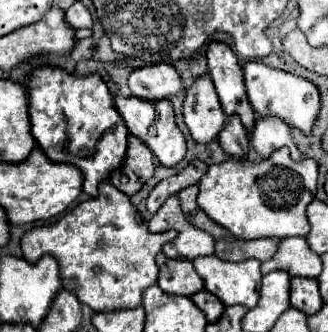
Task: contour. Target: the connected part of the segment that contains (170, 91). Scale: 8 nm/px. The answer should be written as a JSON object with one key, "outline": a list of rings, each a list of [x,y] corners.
{"outline":[[[153,64],[137,68],[129,76],[131,94],[143,100],[165,100],[175,96],[181,86],[181,76],[171,64]]]}

